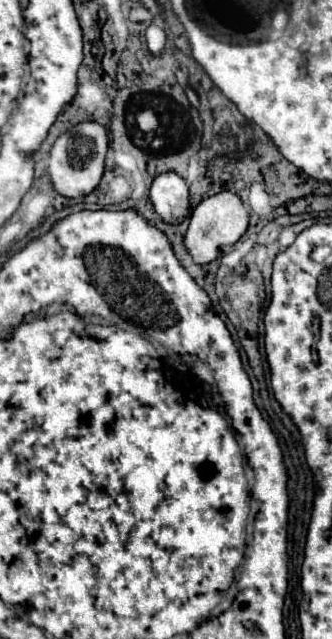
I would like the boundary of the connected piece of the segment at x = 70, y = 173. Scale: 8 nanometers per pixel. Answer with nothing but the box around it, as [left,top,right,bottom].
[48,121,108,197]

